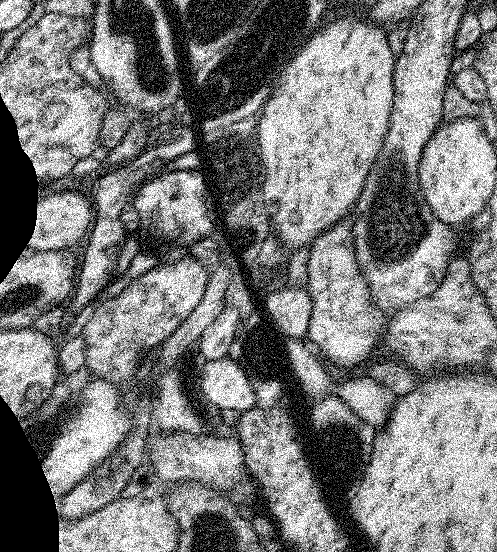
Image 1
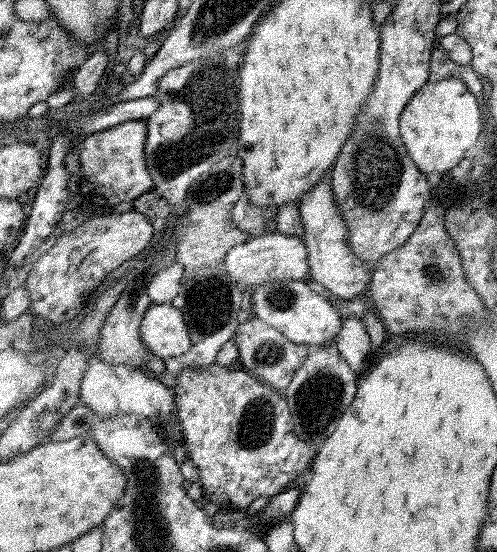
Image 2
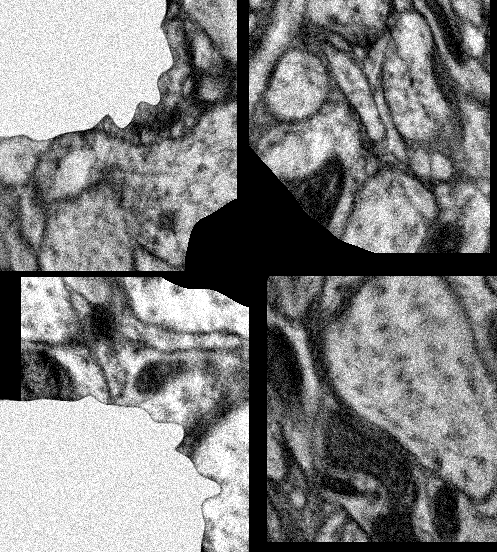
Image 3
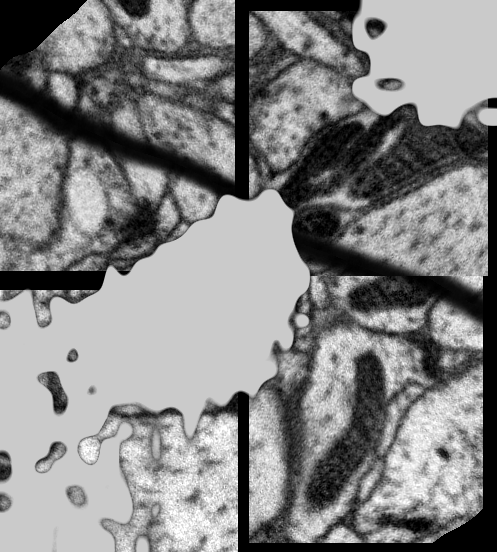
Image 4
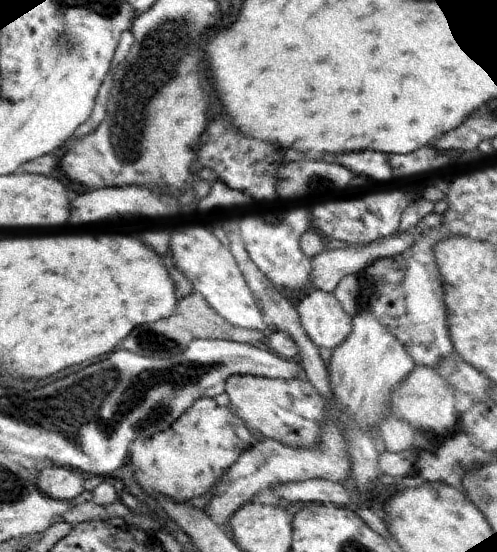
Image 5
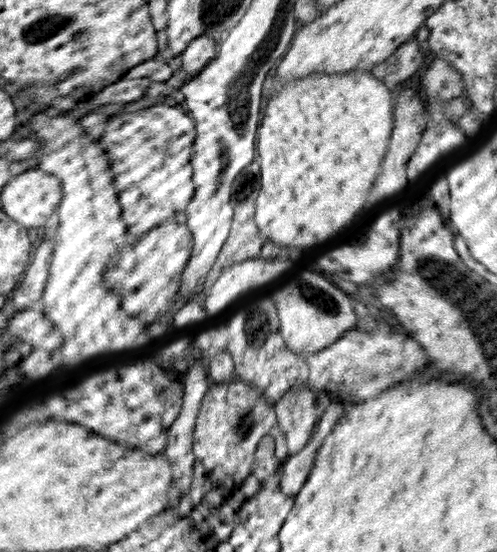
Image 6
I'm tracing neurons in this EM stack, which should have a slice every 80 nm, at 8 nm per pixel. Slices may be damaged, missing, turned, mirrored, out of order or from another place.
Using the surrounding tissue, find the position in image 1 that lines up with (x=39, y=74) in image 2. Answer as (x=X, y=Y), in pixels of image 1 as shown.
(x=91, y=126)

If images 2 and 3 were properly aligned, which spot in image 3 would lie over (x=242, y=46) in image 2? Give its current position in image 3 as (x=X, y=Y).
(x=333, y=404)

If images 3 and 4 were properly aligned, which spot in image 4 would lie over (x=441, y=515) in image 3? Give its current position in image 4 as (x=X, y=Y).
(x=316, y=215)

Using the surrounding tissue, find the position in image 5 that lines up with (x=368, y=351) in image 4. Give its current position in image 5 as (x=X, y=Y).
(x=128, y=171)

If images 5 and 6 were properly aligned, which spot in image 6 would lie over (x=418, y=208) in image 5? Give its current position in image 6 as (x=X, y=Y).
(x=197, y=479)

